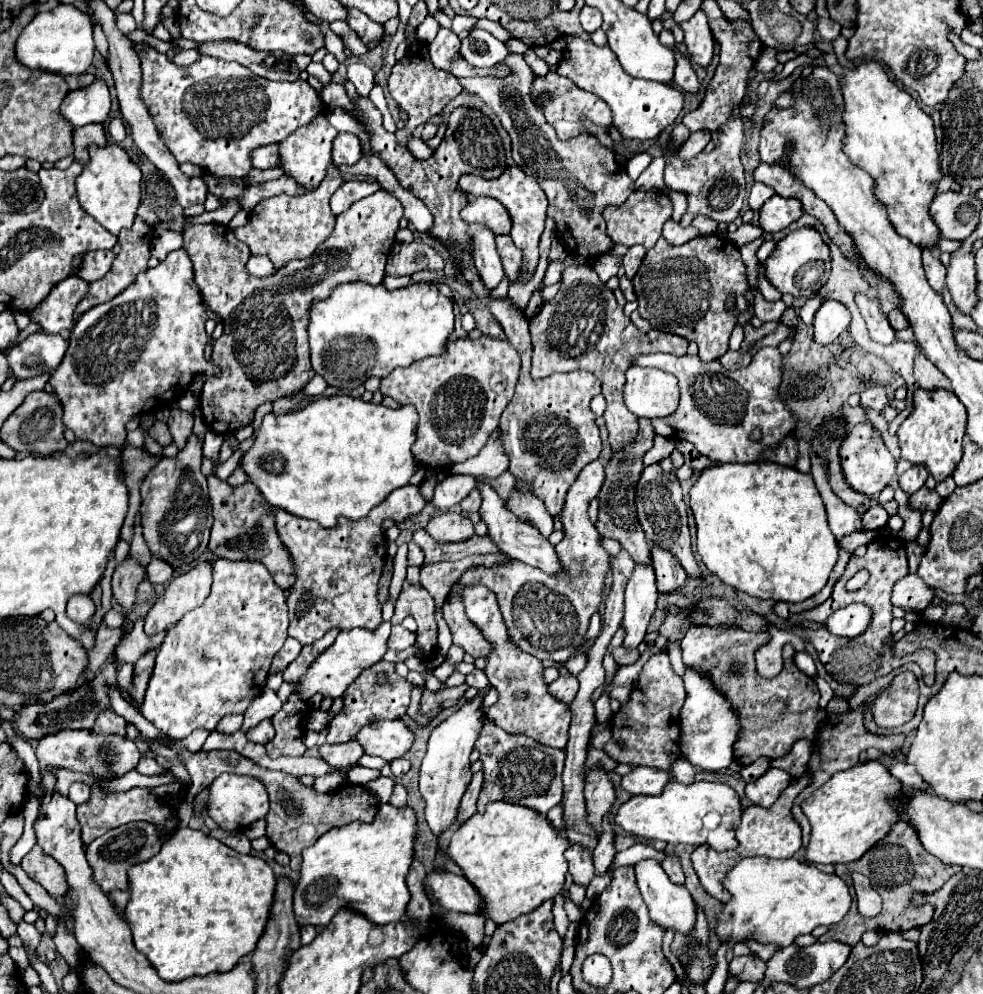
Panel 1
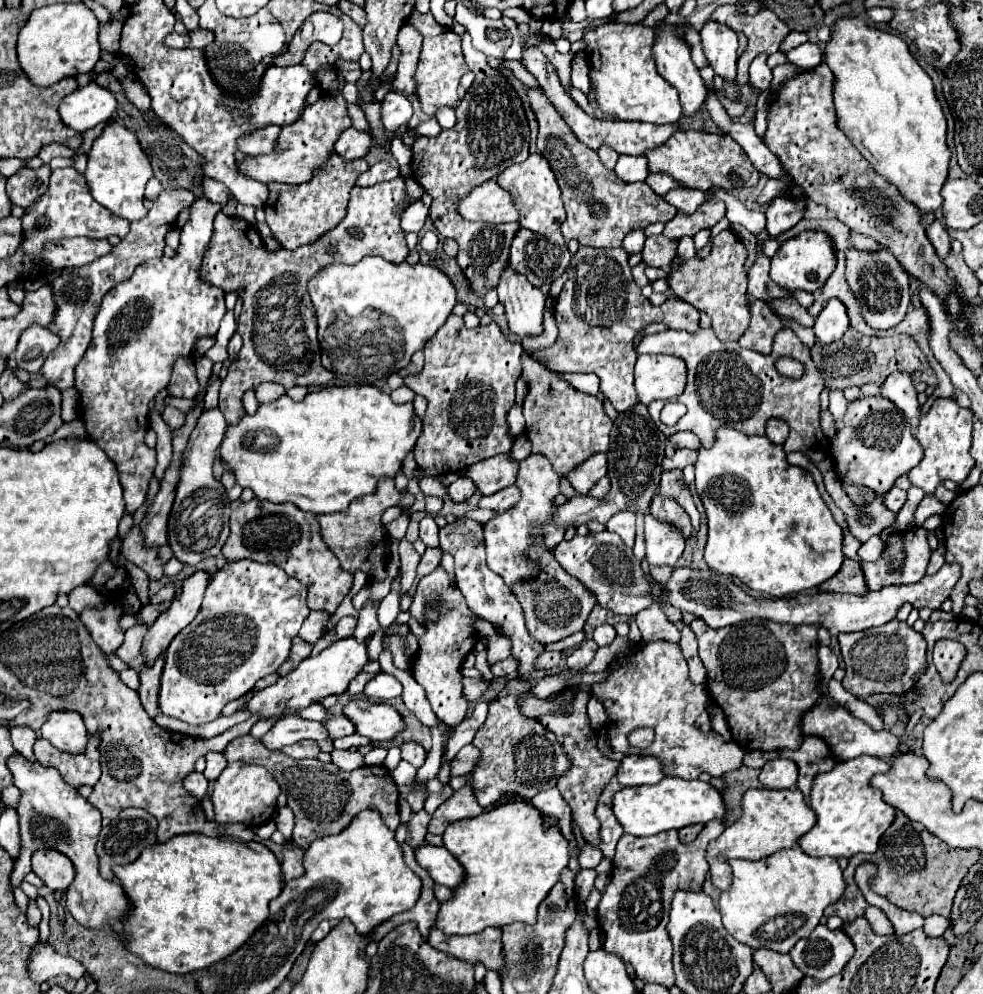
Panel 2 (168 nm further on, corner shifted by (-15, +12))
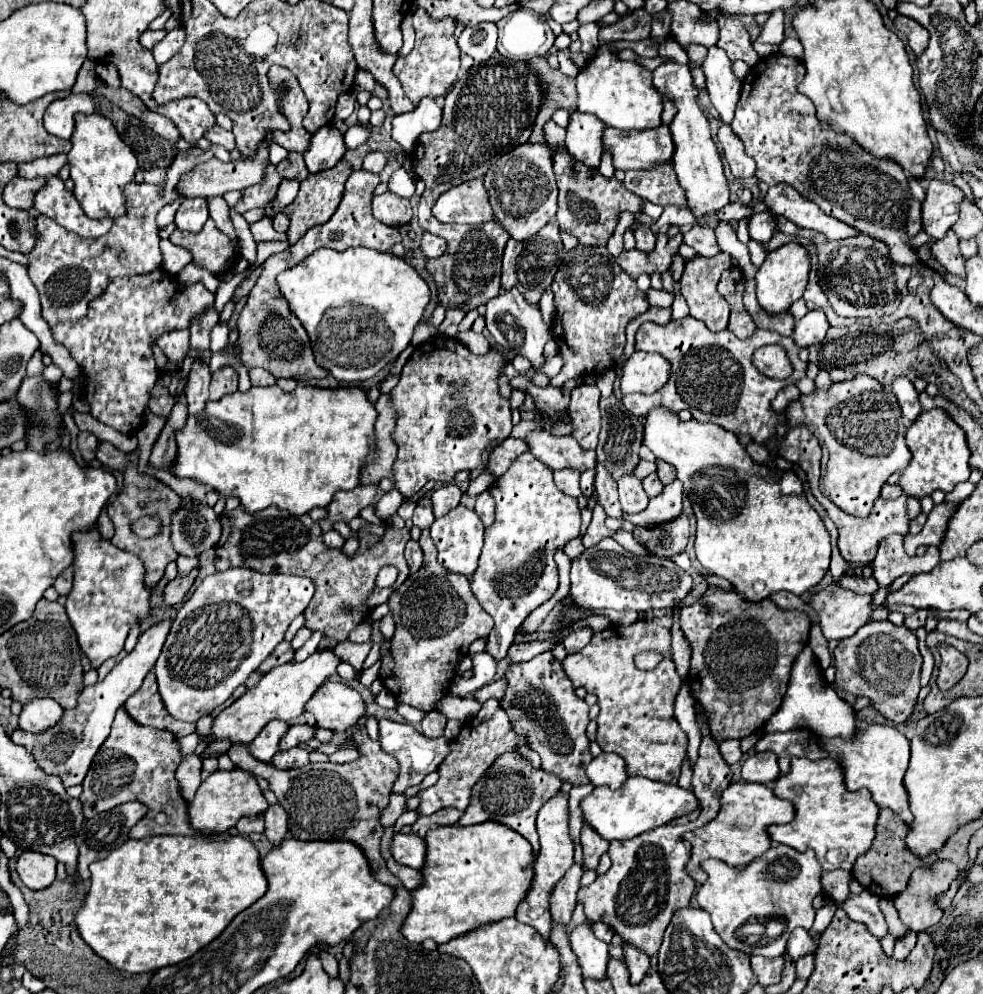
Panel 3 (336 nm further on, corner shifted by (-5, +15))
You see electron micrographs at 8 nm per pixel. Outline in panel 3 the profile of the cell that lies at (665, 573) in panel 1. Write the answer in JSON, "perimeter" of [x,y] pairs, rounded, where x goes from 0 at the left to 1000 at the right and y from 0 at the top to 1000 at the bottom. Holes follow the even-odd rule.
{"perimeter":[[[664,476],[664,478],[658,478],[658,480],[654,482],[654,492],[656,492],[658,500],[662,502],[662,500],[668,500],[668,498],[674,494],[674,488],[672,488],[672,484],[668,482],[668,478]]]}

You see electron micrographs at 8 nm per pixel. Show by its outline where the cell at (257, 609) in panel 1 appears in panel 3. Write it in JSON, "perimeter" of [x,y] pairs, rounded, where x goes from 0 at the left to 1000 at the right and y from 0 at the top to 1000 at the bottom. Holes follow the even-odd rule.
{"perimeter":[[[251,570],[209,580],[180,615],[158,669],[162,699],[172,719],[192,727],[215,719],[288,645],[294,627],[310,615],[318,597],[312,580],[270,578]]]}

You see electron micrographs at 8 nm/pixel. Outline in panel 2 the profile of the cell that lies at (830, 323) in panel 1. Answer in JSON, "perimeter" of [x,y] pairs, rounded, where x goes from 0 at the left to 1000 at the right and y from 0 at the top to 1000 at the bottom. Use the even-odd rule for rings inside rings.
{"perimeter":[[[851,300],[839,306],[839,310],[829,320],[829,326],[827,326],[827,334],[831,342],[837,346],[845,346],[854,342],[862,330],[864,330],[864,318],[862,318],[860,308]]]}

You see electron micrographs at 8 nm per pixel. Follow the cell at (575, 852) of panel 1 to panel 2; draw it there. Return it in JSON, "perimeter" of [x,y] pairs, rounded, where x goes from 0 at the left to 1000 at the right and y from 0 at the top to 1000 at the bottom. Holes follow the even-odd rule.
{"perimeter":[[[579,690],[579,694],[583,694],[583,704],[567,718],[548,720],[546,726],[552,728],[556,734],[561,734],[567,740],[573,757],[577,757],[577,763],[581,765],[581,773],[569,783],[567,793],[573,799],[575,807],[581,811],[583,825],[591,833],[593,845],[603,849],[603,851],[609,851],[609,825],[605,823],[605,813],[607,813],[607,807],[609,807],[609,801],[611,801],[613,793],[626,781],[630,767],[624,767],[624,765],[615,763],[607,755],[607,736],[601,732],[599,720],[597,720],[597,714],[595,714],[597,706],[601,702],[599,696],[589,694],[585,690]]]}

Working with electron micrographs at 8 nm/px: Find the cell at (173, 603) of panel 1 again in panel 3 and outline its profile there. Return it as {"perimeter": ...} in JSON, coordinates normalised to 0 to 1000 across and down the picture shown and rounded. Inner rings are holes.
{"perimeter":[[[166,623],[166,625],[158,627],[158,629],[154,629],[150,635],[145,635],[141,639],[141,643],[139,643],[137,653],[133,657],[129,657],[129,661],[125,661],[105,685],[84,693],[78,713],[68,713],[64,717],[64,725],[62,725],[60,733],[54,733],[54,737],[42,737],[42,739],[34,739],[34,737],[25,737],[21,733],[15,733],[11,743],[17,749],[23,749],[25,754],[30,754],[30,758],[38,764],[38,768],[42,770],[42,774],[46,774],[46,778],[62,782],[66,792],[82,790],[86,780],[89,780],[89,776],[91,776],[91,770],[93,770],[99,754],[103,752],[103,747],[111,739],[117,715],[127,707],[127,703],[131,699],[135,699],[143,691],[148,679],[158,671],[158,665],[160,665],[160,661],[164,657],[164,651],[168,647],[168,641],[170,641],[172,633],[174,633],[174,623]],[[62,741],[72,741],[76,749],[62,764],[54,764],[54,762],[50,762],[48,752],[54,749]]]}

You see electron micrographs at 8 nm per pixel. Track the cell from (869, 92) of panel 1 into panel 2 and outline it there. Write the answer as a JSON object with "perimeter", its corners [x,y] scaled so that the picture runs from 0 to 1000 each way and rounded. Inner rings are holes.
{"perimeter":[[[854,18],[845,28],[845,38],[839,44],[837,62],[849,76],[847,103],[851,129],[868,143],[878,159],[904,183],[908,183],[921,201],[933,205],[935,211],[953,211],[959,205],[957,187],[963,181],[967,153],[961,145],[963,123],[953,103],[949,82],[925,52],[925,44],[913,34],[884,26],[878,18]]]}

